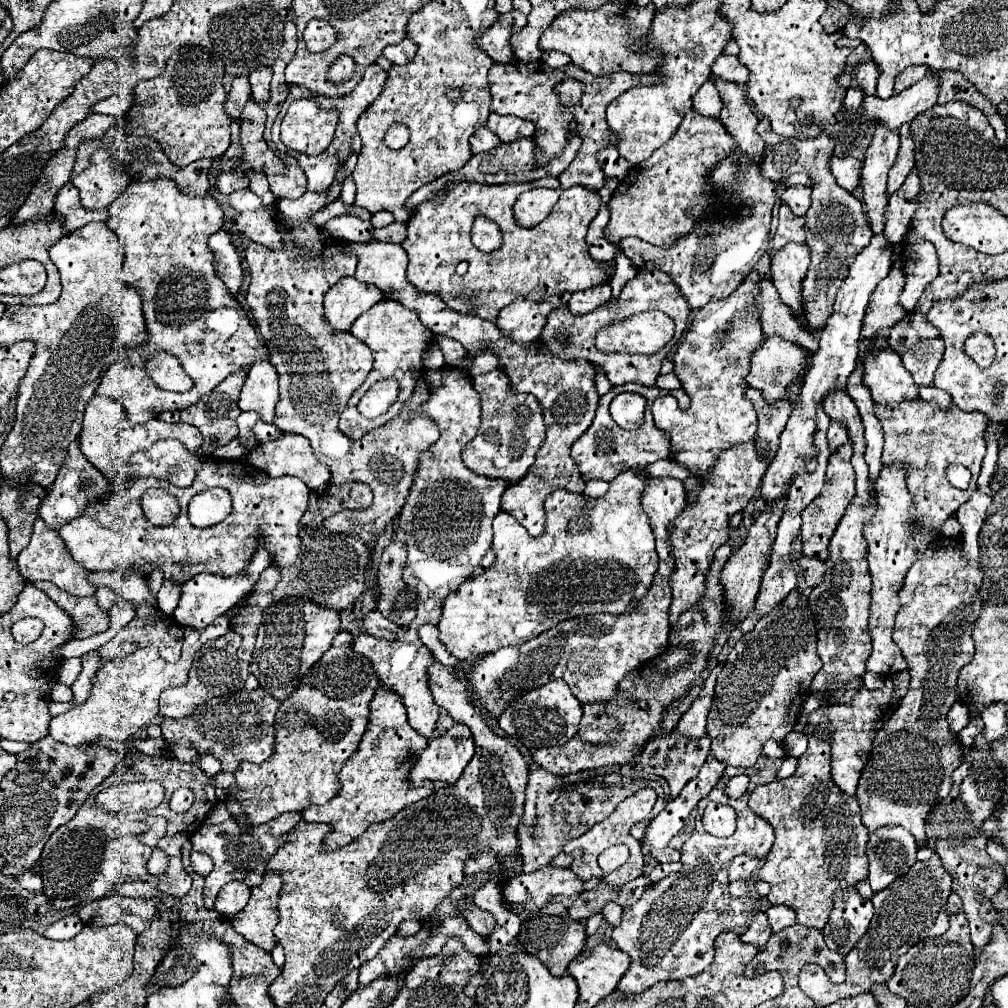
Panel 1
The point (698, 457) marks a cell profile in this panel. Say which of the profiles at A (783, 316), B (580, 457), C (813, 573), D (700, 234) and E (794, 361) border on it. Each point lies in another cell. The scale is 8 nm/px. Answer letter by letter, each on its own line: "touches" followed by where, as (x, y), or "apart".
A: touches (757, 308)
B: touches (661, 428)
C: apart
D: touches (726, 296)
E: touches (748, 362)

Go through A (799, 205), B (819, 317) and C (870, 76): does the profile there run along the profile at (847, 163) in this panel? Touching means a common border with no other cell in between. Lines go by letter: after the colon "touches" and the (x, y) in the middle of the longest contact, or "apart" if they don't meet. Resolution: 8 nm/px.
A: apart
B: touches (835, 178)
C: apart

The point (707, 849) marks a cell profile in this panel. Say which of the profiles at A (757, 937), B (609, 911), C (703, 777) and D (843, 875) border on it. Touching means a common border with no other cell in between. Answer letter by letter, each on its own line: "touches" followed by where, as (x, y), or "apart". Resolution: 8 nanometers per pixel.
A: touches (753, 917)
B: touches (620, 918)
C: touches (712, 788)
D: touches (761, 817)

